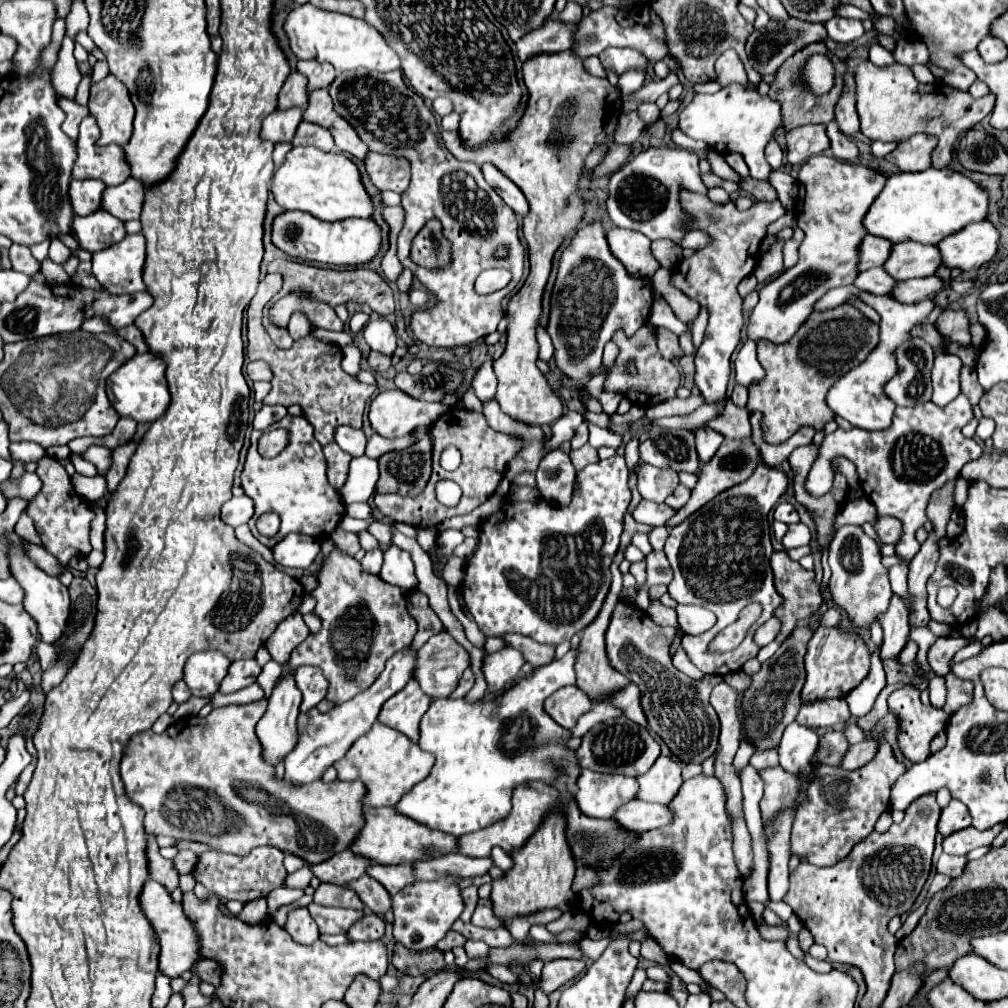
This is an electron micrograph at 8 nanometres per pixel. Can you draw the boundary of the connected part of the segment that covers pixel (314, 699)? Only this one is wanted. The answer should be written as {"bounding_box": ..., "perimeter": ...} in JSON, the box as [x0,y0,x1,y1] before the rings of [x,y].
{"bounding_box":[294,667,328,713],"perimeter":[[[298,667],[294,671],[296,687],[302,691],[302,705],[300,711],[306,713],[312,707],[316,707],[328,693],[328,681],[322,675],[320,667]]]}

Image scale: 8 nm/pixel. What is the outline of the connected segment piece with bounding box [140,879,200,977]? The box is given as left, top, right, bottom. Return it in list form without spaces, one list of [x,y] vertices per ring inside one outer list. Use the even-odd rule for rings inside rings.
[[[148,879],[140,895],[140,905],[160,939],[160,973],[168,977],[180,977],[182,973],[190,971],[200,959],[200,941],[194,923],[186,917],[182,909],[182,903],[174,903],[170,891],[164,885]]]

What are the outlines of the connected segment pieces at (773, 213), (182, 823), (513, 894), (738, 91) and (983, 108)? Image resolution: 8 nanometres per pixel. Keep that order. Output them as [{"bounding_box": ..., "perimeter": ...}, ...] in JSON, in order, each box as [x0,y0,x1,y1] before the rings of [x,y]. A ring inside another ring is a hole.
[{"bounding_box":[670,191,786,403],"perimeter":[[[684,191],[684,195],[680,195],[680,199],[684,199],[684,211],[688,211],[688,215],[696,215],[696,227],[692,227],[692,229],[702,229],[708,235],[712,235],[712,239],[714,239],[714,243],[710,247],[700,249],[692,257],[682,260],[680,265],[674,269],[674,274],[670,275],[670,283],[676,289],[680,289],[690,299],[696,299],[702,307],[708,309],[708,327],[706,327],[704,343],[700,345],[700,349],[696,353],[694,381],[696,381],[696,387],[706,397],[706,403],[714,403],[726,395],[726,385],[728,385],[728,377],[730,377],[730,355],[734,353],[734,349],[740,343],[740,329],[744,325],[742,297],[738,295],[736,287],[746,275],[750,275],[754,271],[754,267],[756,267],[754,253],[760,249],[760,241],[766,237],[766,227],[772,221],[776,221],[778,217],[782,217],[786,213],[786,207],[780,201],[772,201],[772,203],[760,201],[756,205],[752,205],[748,211],[738,211],[732,201],[726,205],[716,205],[706,195],[692,195],[690,191]]]},{"bounding_box":[120,699,364,863],"perimeter":[[[266,699],[246,705],[224,705],[204,719],[176,721],[162,735],[146,731],[130,741],[120,773],[128,797],[146,811],[146,833],[208,843],[212,849],[232,855],[248,855],[252,847],[272,845],[308,863],[322,863],[354,843],[364,827],[364,783],[336,779],[332,783],[316,781],[308,787],[284,787],[284,781],[276,781],[274,769],[260,761],[260,743],[254,733],[264,707]]]},{"bounding_box":[492,811,576,923],"perimeter":[[[554,811],[554,815],[548,815],[548,821],[542,823],[540,831],[528,841],[520,851],[510,853],[514,859],[514,867],[504,873],[502,879],[492,881],[492,911],[494,915],[508,923],[516,917],[532,915],[540,909],[560,909],[568,911],[572,907],[572,875],[576,863],[572,863],[570,847],[566,843],[564,835],[564,815],[560,811]]]},{"bounding_box":[680,83,782,179],"perimeter":[[[730,83],[728,87],[722,87],[714,95],[698,93],[680,113],[680,129],[688,137],[704,141],[708,149],[714,151],[726,149],[742,153],[754,179],[768,179],[770,165],[764,157],[764,149],[774,139],[774,133],[780,127],[782,127],[780,103],[770,99],[768,95],[760,95],[752,83],[748,83],[748,87],[740,83]]]},{"bounding_box":[856,61,994,169],"perimeter":[[[870,61],[862,63],[856,73],[856,107],[860,115],[860,131],[872,141],[884,143],[904,143],[916,133],[934,135],[938,147],[934,149],[932,163],[936,169],[942,169],[952,163],[954,149],[962,133],[970,131],[994,109],[994,95],[988,93],[980,99],[974,99],[970,93],[948,87],[944,83],[922,85],[916,81],[912,71],[906,65],[876,67]],[[938,91],[938,101],[936,101]]]}]

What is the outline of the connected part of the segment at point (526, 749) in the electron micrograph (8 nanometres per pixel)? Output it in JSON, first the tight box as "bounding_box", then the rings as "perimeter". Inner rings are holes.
{"bounding_box":[396,651,580,837],"perimeter":[[[568,651],[562,659],[550,665],[538,667],[530,677],[522,677],[520,681],[516,681],[510,689],[506,689],[502,695],[498,695],[492,701],[476,701],[476,703],[468,703],[466,699],[432,701],[430,709],[426,711],[420,723],[418,745],[424,751],[434,753],[436,763],[430,775],[424,781],[420,781],[412,791],[408,791],[404,799],[400,799],[396,809],[402,815],[416,819],[418,823],[424,823],[432,829],[440,829],[440,831],[460,837],[464,833],[484,829],[504,819],[512,809],[512,791],[514,787],[522,783],[540,781],[540,783],[558,785],[564,789],[576,787],[580,765],[576,759],[576,751],[568,749],[570,733],[568,729],[554,723],[552,717],[546,717],[546,711],[542,709],[544,699],[552,695],[552,691],[556,691],[558,687],[576,683],[574,659],[576,659],[576,653]]]}

